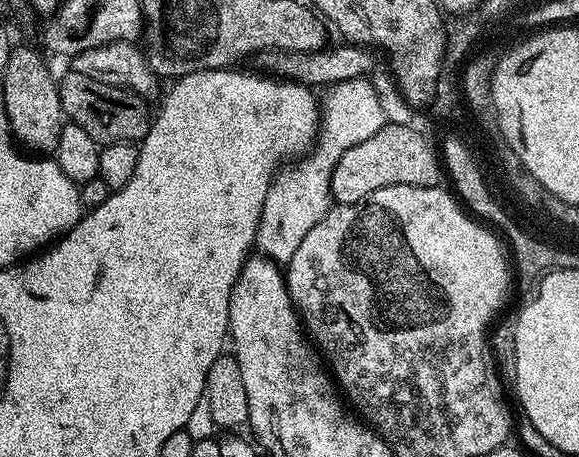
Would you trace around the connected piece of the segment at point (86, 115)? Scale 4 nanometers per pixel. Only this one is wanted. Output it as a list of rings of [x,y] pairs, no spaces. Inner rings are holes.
[[[66,71],[58,81],[58,94],[63,114],[73,124],[84,127],[84,131],[88,131],[88,135],[92,135],[99,146],[121,141],[141,143],[148,135],[152,109],[145,105],[147,102],[141,96],[120,86],[110,86],[89,78],[88,75]]]

